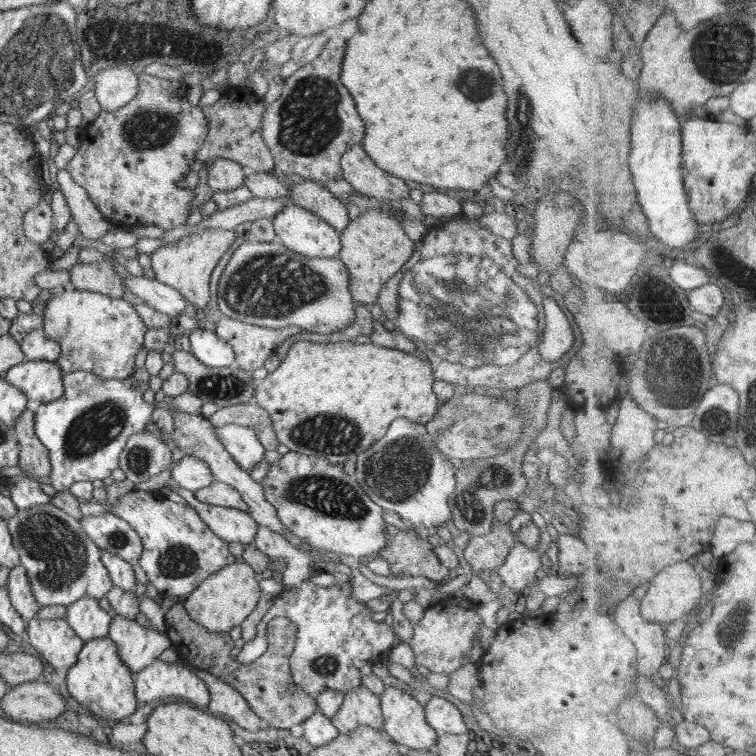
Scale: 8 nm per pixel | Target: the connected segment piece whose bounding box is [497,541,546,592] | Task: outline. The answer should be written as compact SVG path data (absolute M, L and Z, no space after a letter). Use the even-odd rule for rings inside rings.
M516 541L504 562L497 569L506 587L509 586L516 592L521 591L532 581L536 581L536 572L543 566L540 561L540 552L544 550L546 546L528 548L522 542Z

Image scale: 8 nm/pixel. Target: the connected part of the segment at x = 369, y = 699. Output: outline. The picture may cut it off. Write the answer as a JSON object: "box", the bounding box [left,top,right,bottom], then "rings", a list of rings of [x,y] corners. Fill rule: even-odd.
{"box":[330,684,385,734],"rings":[[[364,684],[351,688],[343,695],[343,704],[330,719],[342,734],[351,733],[358,725],[384,731],[382,728],[385,725],[381,700]]]}

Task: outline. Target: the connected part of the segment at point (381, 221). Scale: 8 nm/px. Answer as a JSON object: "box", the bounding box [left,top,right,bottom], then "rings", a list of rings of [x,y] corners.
{"box":[339,210,415,308],"rings":[[[368,210],[341,232],[339,257],[346,265],[348,289],[355,301],[373,308],[384,283],[392,279],[403,268],[404,262],[415,252],[415,243],[404,233],[399,220],[389,210]]]}

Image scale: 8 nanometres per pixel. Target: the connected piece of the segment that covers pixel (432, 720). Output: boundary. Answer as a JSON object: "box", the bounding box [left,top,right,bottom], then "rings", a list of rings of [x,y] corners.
{"box":[425,695,468,734],"rings":[[[432,695],[425,706],[426,722],[438,733],[466,734],[468,728],[458,706],[444,697]]]}

